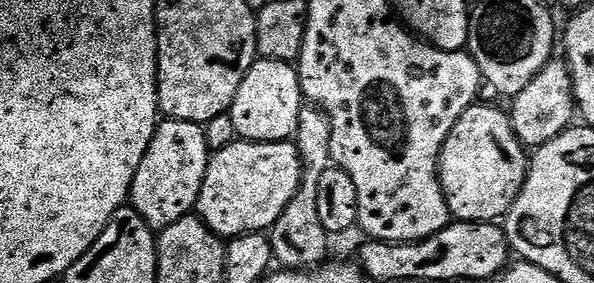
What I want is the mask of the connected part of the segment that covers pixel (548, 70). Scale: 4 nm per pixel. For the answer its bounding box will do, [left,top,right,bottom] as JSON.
[508,58,575,149]

